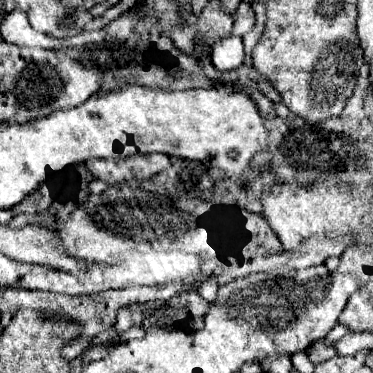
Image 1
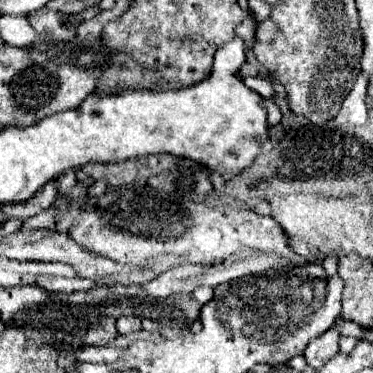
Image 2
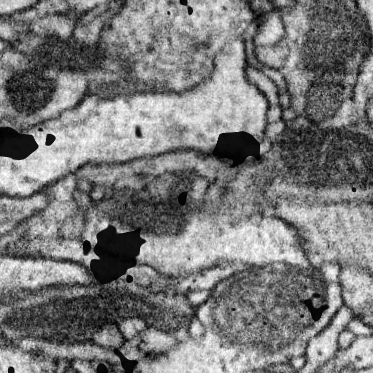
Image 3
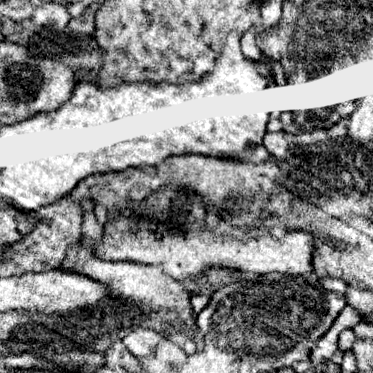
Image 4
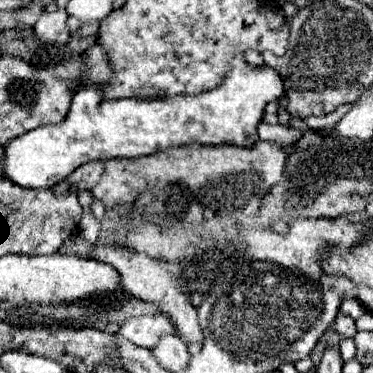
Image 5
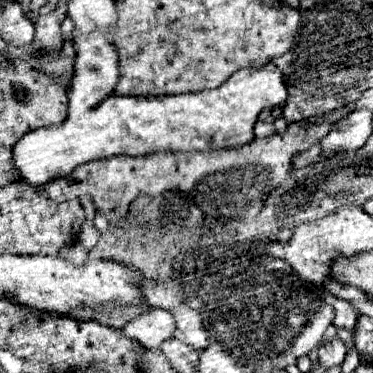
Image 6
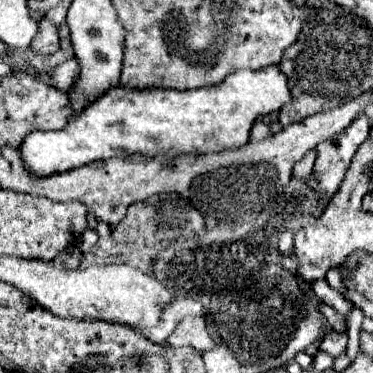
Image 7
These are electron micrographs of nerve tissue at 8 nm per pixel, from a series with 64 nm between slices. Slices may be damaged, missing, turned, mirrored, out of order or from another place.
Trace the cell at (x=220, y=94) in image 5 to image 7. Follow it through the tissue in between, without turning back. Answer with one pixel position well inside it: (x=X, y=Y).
(x=122, y=122)

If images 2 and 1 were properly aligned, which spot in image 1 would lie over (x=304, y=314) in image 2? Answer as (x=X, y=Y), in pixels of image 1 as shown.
(x=304, y=314)

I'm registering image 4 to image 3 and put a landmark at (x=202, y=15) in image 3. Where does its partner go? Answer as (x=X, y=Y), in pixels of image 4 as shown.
(x=199, y=3)

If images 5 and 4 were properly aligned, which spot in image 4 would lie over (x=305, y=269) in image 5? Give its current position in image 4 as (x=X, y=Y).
(x=307, y=278)

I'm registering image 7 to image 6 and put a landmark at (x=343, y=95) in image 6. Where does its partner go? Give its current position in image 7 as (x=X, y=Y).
(x=343, y=95)

